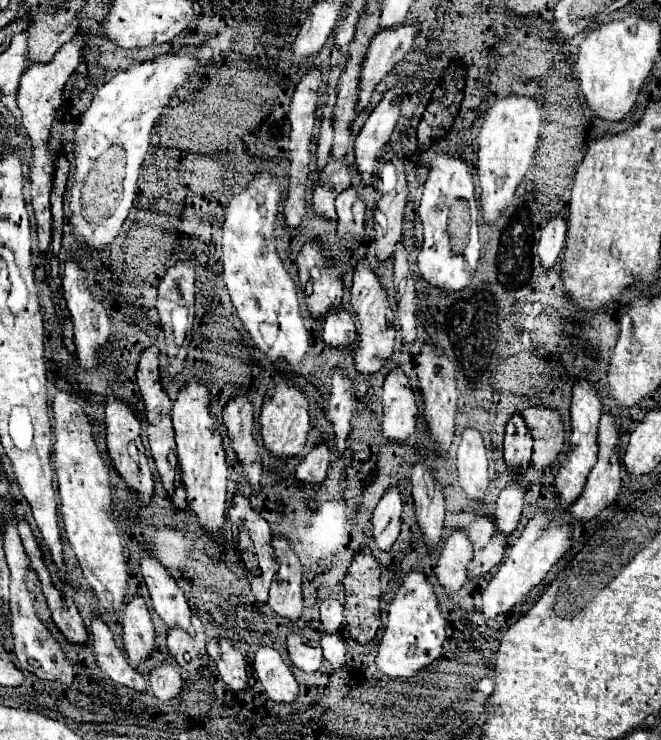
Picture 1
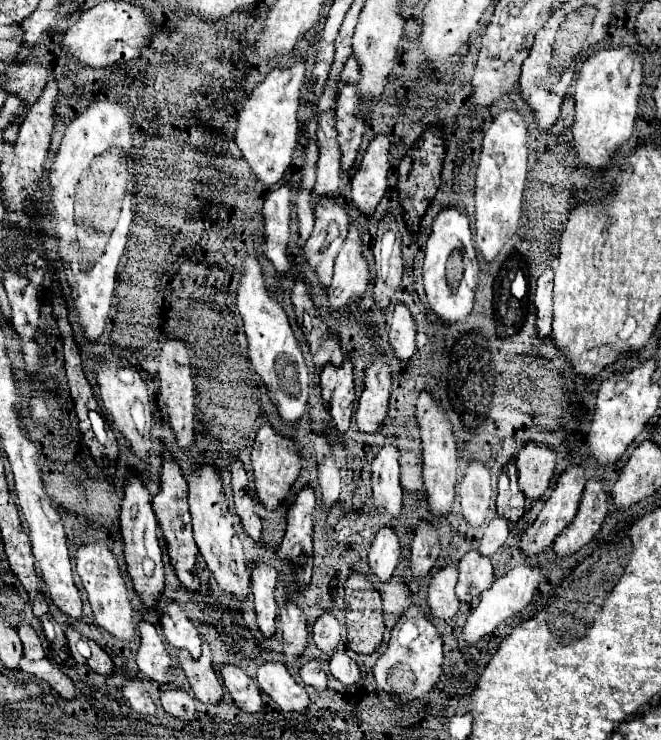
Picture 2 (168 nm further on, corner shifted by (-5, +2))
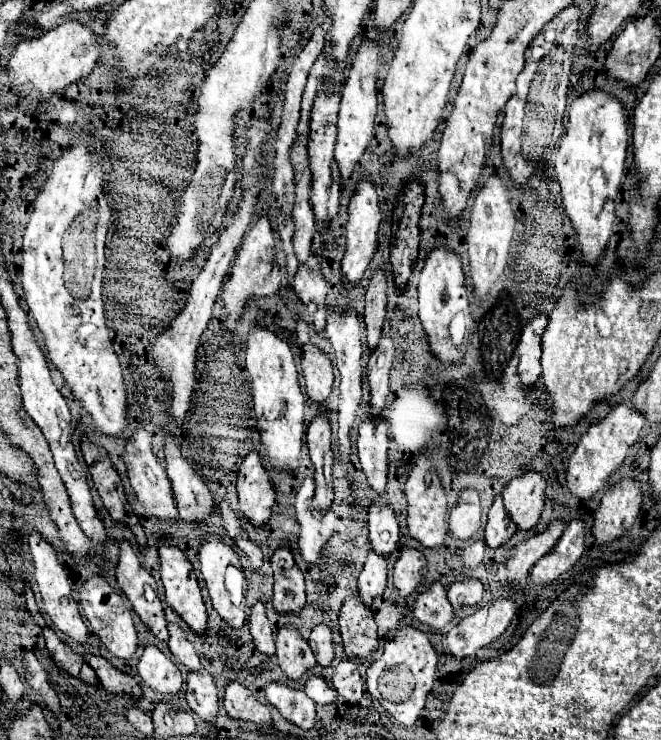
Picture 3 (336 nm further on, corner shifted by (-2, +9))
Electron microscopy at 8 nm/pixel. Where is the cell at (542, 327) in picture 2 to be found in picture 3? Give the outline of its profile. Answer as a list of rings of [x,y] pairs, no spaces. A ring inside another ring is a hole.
[[[537,313],[523,325],[521,341],[519,341],[519,375],[525,387],[539,385],[541,375],[541,333],[547,323],[547,313]]]

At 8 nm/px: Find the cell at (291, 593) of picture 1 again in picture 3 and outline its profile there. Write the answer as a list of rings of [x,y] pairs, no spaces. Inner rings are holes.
[[[283,625],[277,633],[277,663],[293,681],[315,667],[315,655],[295,625]]]

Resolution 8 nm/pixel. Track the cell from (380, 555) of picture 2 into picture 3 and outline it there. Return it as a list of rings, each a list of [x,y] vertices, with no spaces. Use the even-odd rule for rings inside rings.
[[[371,549],[359,575],[359,595],[363,603],[371,605],[373,599],[385,591],[385,583],[387,583],[387,555],[375,553]]]

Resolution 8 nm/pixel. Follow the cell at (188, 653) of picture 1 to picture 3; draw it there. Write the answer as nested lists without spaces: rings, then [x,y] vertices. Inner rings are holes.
[[[197,669],[187,673],[187,687],[185,687],[187,705],[203,719],[215,721],[217,707],[219,707],[219,687],[215,685],[213,677],[207,669]]]

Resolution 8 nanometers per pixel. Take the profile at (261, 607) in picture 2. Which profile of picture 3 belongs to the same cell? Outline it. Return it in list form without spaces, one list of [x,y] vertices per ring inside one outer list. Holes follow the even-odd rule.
[[[257,601],[251,607],[251,615],[249,615],[249,629],[253,635],[253,641],[257,645],[257,649],[265,655],[273,655],[275,653],[275,639],[273,639],[273,631],[271,625],[267,621],[267,613],[265,613],[265,605],[261,601]]]

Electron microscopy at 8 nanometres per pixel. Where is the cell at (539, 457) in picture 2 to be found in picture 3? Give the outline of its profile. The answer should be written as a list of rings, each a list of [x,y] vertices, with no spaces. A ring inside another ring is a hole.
[[[533,469],[505,485],[503,503],[519,529],[531,529],[539,521],[545,503],[545,487],[545,477]]]

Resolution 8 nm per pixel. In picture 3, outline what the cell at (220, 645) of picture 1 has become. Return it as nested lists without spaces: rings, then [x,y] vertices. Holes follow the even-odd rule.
[[[229,681],[225,687],[225,709],[233,719],[271,723],[269,709],[239,681]]]

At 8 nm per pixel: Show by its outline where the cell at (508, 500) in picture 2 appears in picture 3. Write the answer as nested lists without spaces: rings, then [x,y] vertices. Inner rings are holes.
[[[495,495],[491,511],[489,511],[487,527],[485,527],[485,541],[487,541],[487,545],[493,547],[493,549],[503,545],[515,531],[517,531],[517,525],[509,517],[501,495]]]

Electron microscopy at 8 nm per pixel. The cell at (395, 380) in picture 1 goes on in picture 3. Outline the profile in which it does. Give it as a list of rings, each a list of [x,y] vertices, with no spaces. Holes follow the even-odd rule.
[[[389,503],[369,505],[369,541],[377,553],[393,553],[399,541],[399,523]]]

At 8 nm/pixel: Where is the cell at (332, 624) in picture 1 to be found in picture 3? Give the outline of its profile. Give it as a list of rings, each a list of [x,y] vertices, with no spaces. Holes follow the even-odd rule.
[[[323,623],[315,625],[311,629],[311,635],[309,635],[309,645],[311,645],[311,649],[313,649],[315,657],[317,657],[317,663],[321,667],[331,665],[331,661],[333,661],[333,647],[335,647],[331,627],[327,627]]]

